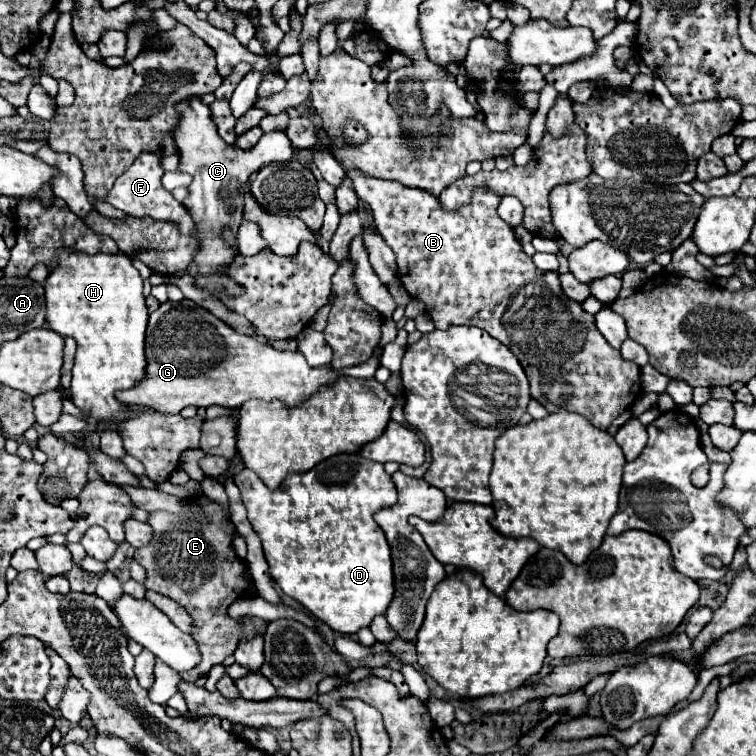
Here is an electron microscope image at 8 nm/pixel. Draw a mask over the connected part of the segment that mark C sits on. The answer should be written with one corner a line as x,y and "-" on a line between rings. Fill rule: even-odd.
199,97
181,101
181,105
177,105
175,109
179,119
171,129
173,133
171,137
179,153
179,171
189,173
193,177
193,183
187,187
189,197
183,201
183,205
187,207
191,219
195,221
195,233
193,233
193,237
197,239
197,253
193,257
197,265
195,285
213,297
219,297
221,293
235,297
243,293
243,289
239,289
239,285
231,281
231,277
227,275
227,265
231,265
231,261
235,259
237,247
235,243
227,243
221,237
221,233
225,227
231,227
231,231
237,233
237,227
243,223
245,183
261,167
274,162
289,161
293,155
291,141
287,139
285,133
265,133
255,147
243,151
237,145
227,145
219,137
211,111

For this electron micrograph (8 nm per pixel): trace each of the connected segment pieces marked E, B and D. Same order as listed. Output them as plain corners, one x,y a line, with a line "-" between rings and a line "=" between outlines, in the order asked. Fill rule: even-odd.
203,493
189,499
189,505
193,513
201,511
207,517
209,525
197,525
191,511
183,511
179,515
165,511
149,513
147,523
153,527
153,539
149,541
147,547
137,549
133,557
137,563
141,563
147,569
145,587
181,603
195,621
195,633
191,633
191,637
199,645
201,663
187,673
175,673
169,665
157,659
155,683
149,689
149,699
161,705
165,705
175,695
179,681
195,681
201,673
207,673
213,665
219,665
227,655
233,655
239,641
253,639
257,635
263,637
269,625
269,621
247,615
243,617
243,627
241,627
239,619
235,621
227,615
231,603
243,597
253,597
251,591
253,585
247,575
247,565
235,561
239,559
233,549
233,539
237,537
237,529
227,519
227,511
213,499
205,497
=
347,169
347,177
353,181
357,195
371,207
379,233
397,255
397,277
411,297
425,303
437,329
447,329
451,325
475,325
485,329
519,359
531,385
531,397
549,413
567,409
583,415
595,427
607,429
615,417
635,403
641,395
639,367
631,361
623,361
619,349
615,351
607,345
605,337
595,329
593,315
565,297
557,273
549,271
547,281
543,281
545,273
541,273
531,257
525,255
513,227
497,215
501,201
497,193
479,185
471,195
469,205
463,205
463,209
457,209
455,213
447,213
441,209
439,197
431,197
431,193
423,189
411,189
399,181
375,179
359,169
=
341,453
321,461
311,471
289,473
275,491
271,491
251,469
241,469
235,475
235,485
241,489
247,519
263,543
269,573
283,593
297,599
317,619
343,635
357,633
361,627
367,627
373,617
387,611
395,591
393,563
385,533
375,523
373,515
397,501
397,489
381,463
363,459
357,453

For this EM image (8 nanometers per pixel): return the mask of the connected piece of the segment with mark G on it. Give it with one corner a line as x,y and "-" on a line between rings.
163,303
157,311
149,315
147,325
147,339
145,339
145,357
147,357
147,377
139,381
139,385
115,393
117,401
129,407
149,407
159,413
177,415
183,407
227,407
235,409
249,399
281,399
287,405
295,405
311,397
321,385
331,385
337,375
331,367
309,367
305,357
297,351
277,351
271,345
255,337
247,337
231,329
227,323
211,315
203,307
177,307
175,303

